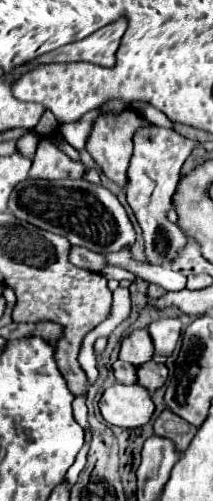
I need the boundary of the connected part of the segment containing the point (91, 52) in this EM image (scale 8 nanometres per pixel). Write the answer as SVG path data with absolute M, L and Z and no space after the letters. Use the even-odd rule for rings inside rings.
M120 18L100 30L96 30L94 34L86 36L84 40L66 44L58 50L52 50L50 54L42 54L42 58L38 58L38 62L42 64L50 64L50 62L92 62L92 64L100 64L104 68L112 68L116 64L116 50L120 46L120 38L126 30L126 18Z

